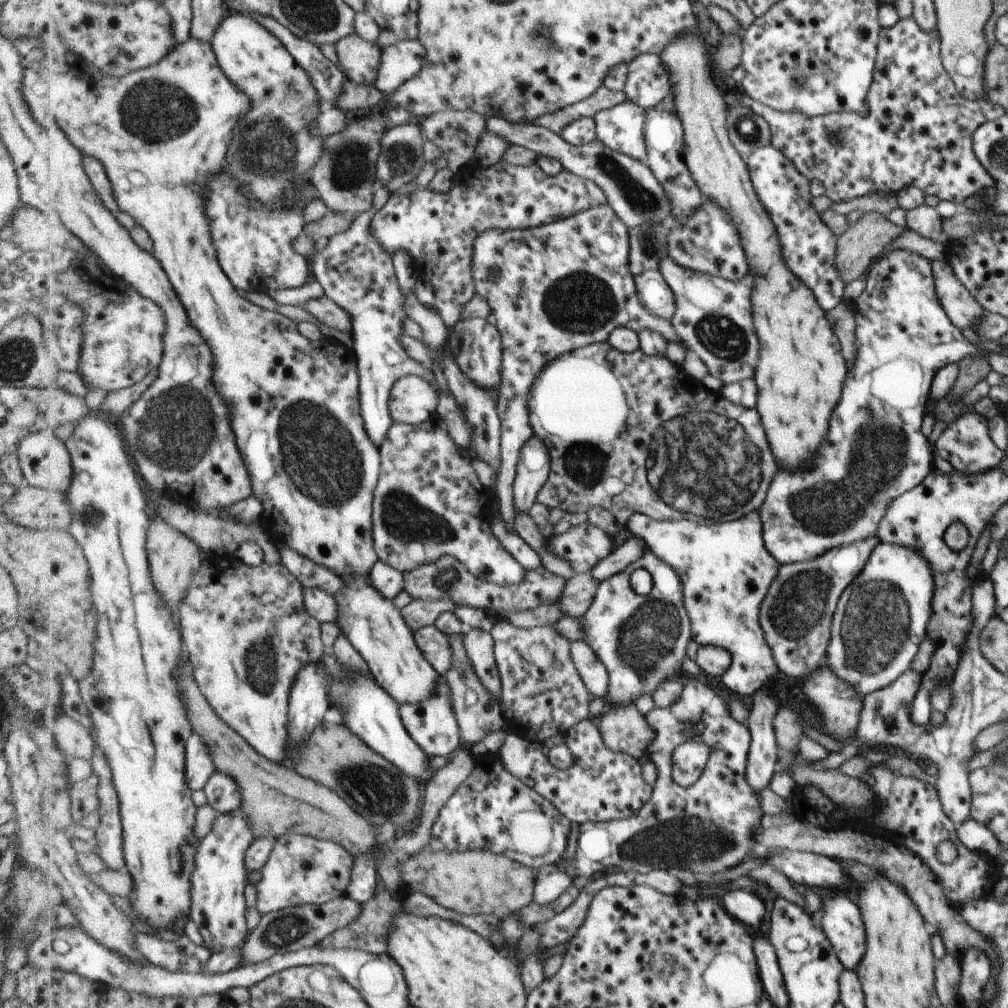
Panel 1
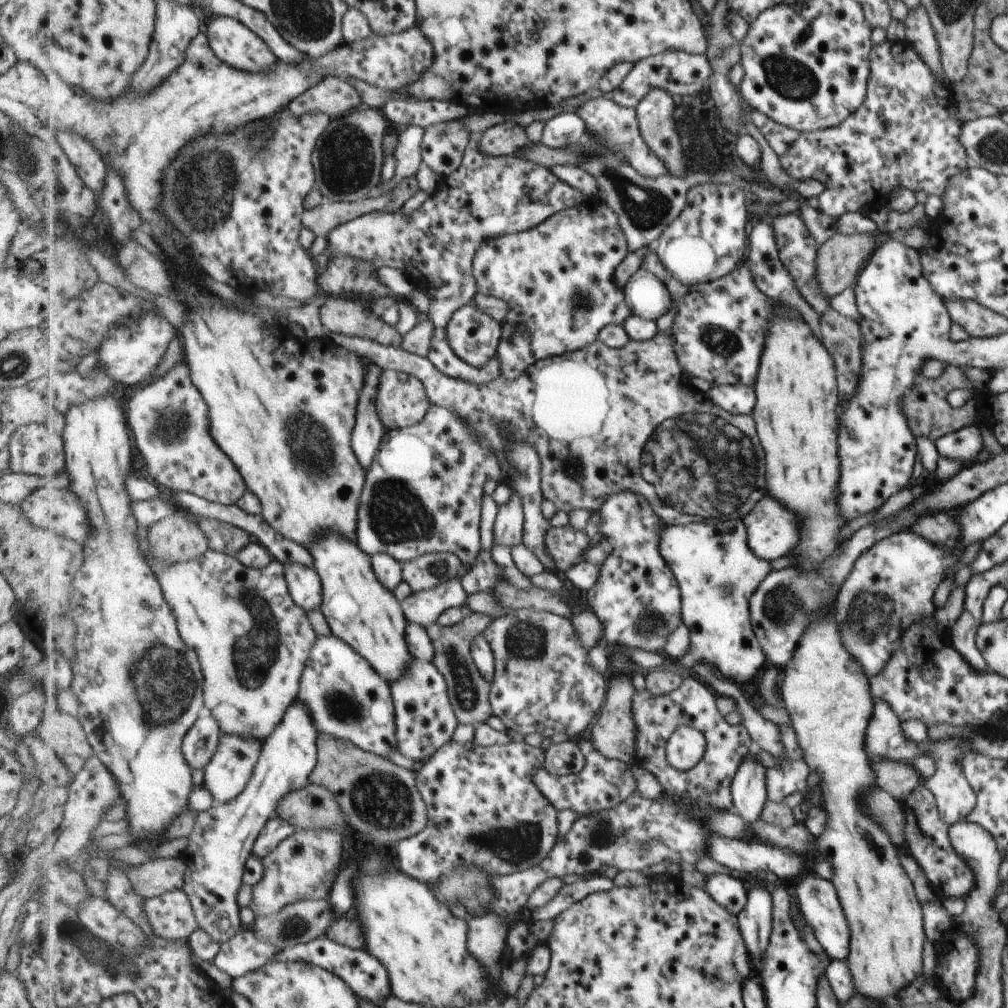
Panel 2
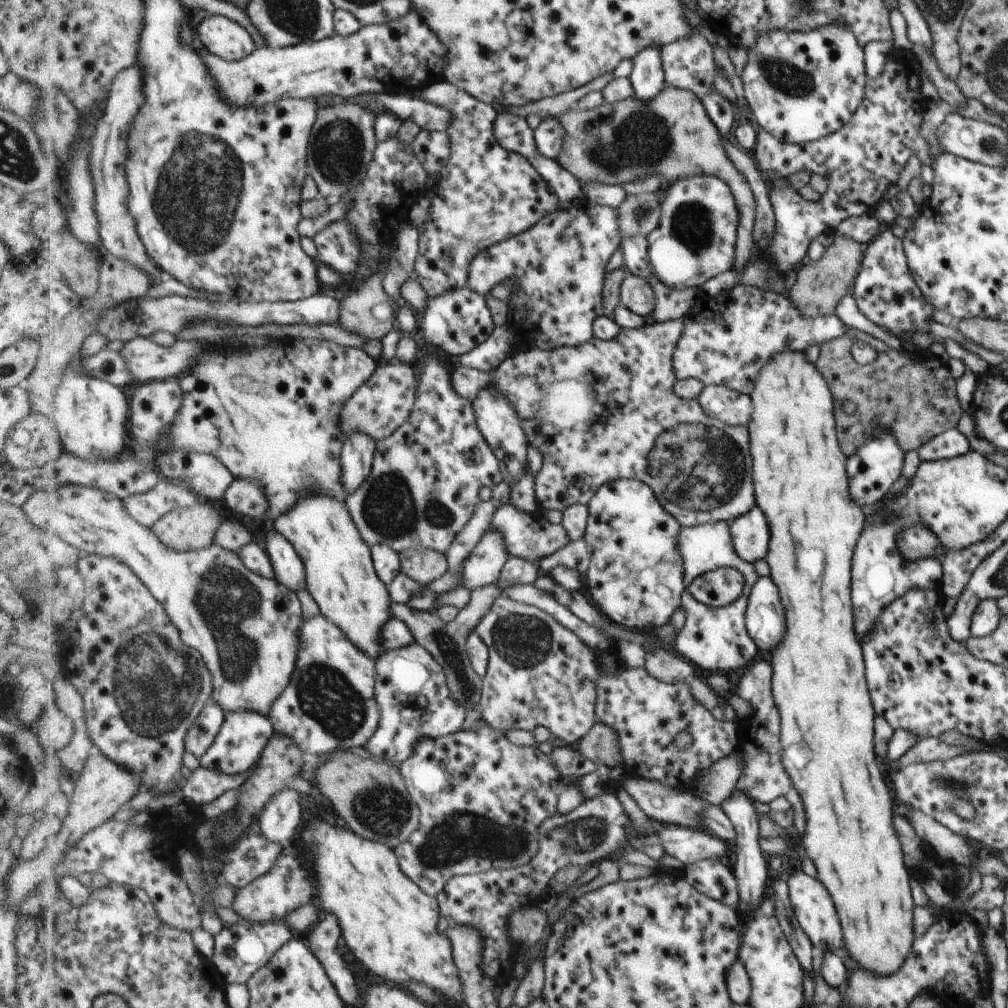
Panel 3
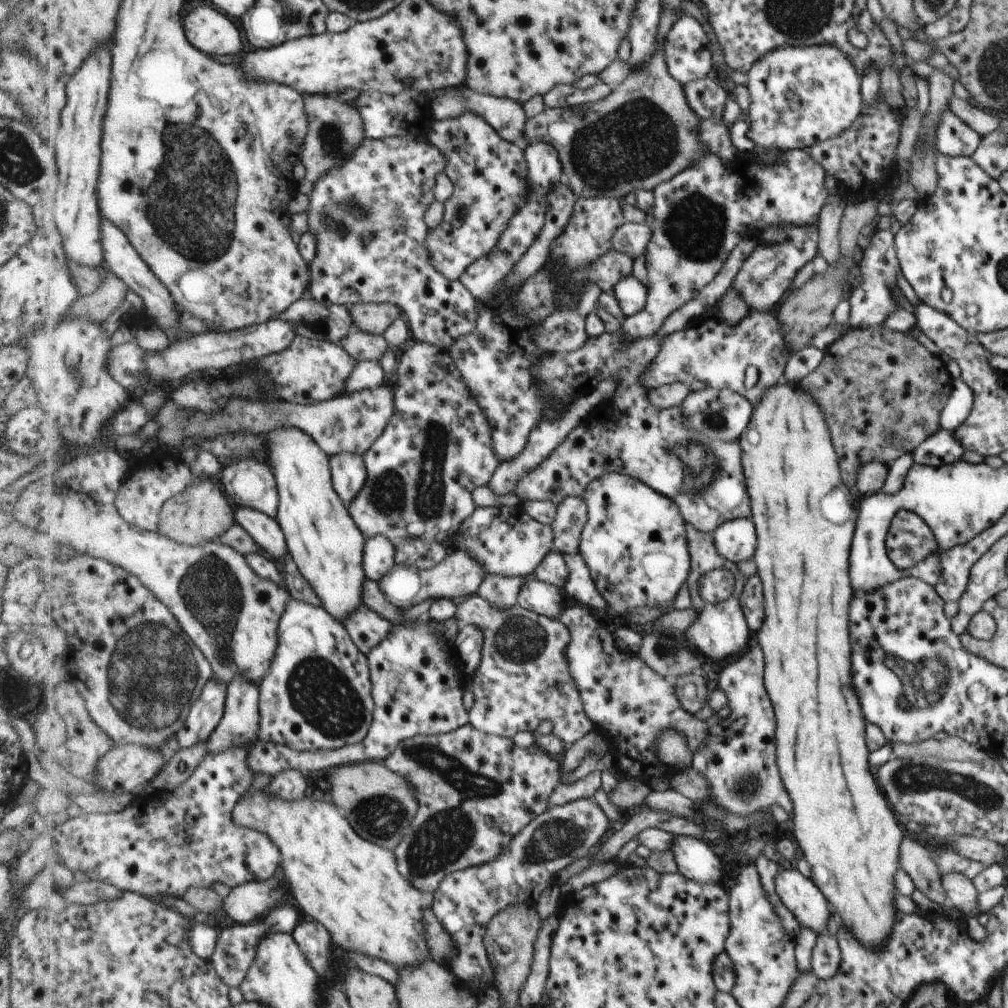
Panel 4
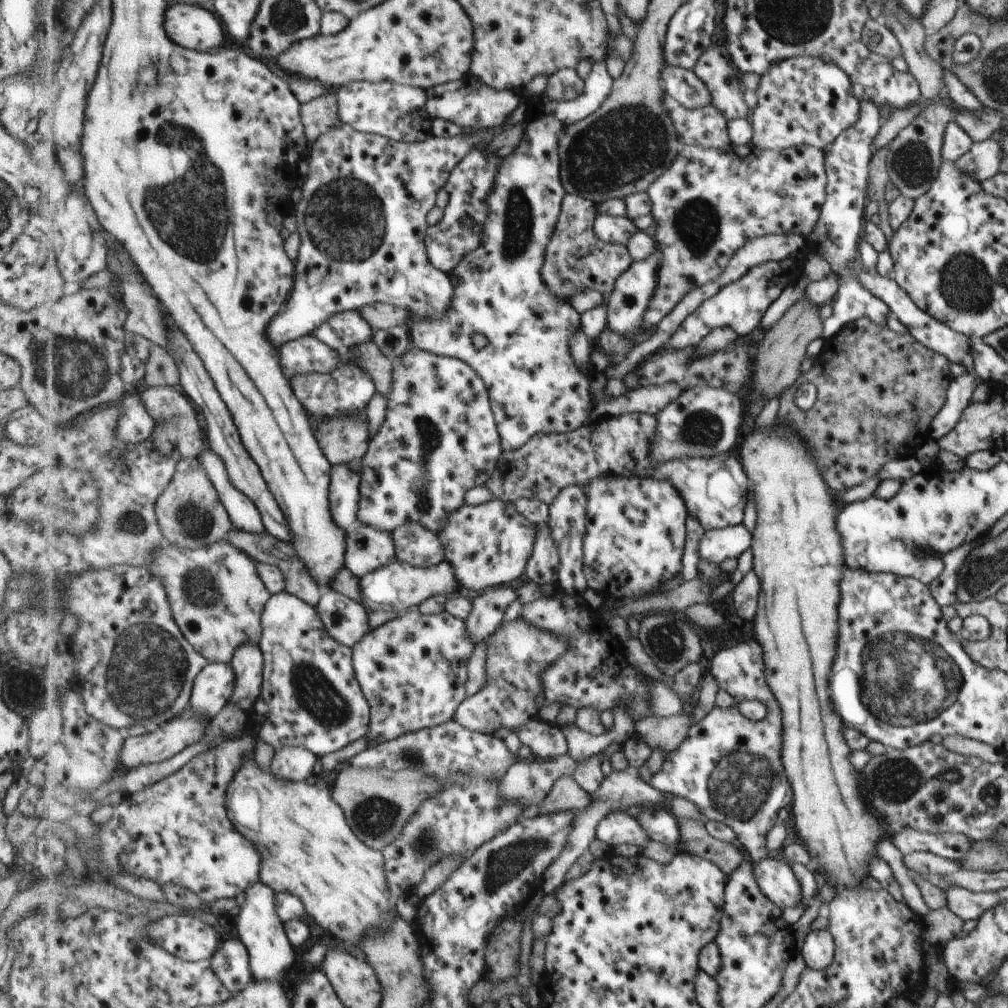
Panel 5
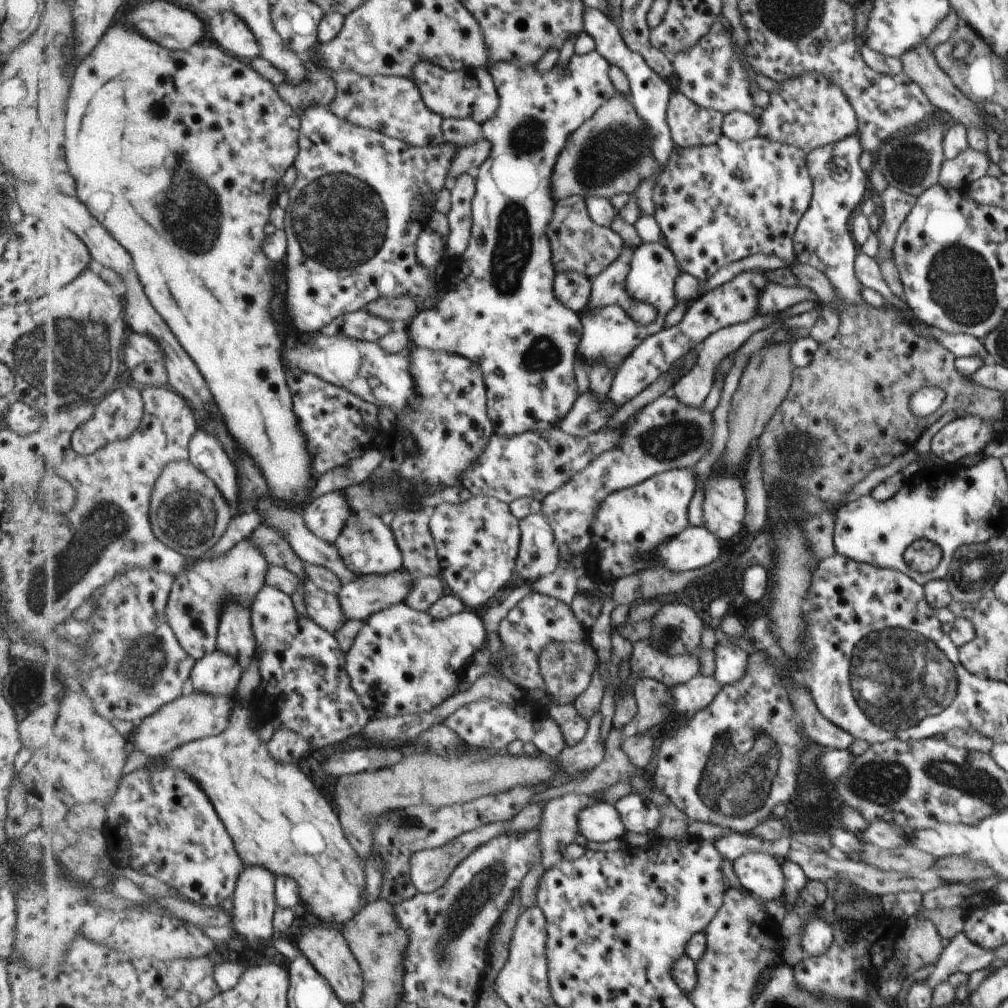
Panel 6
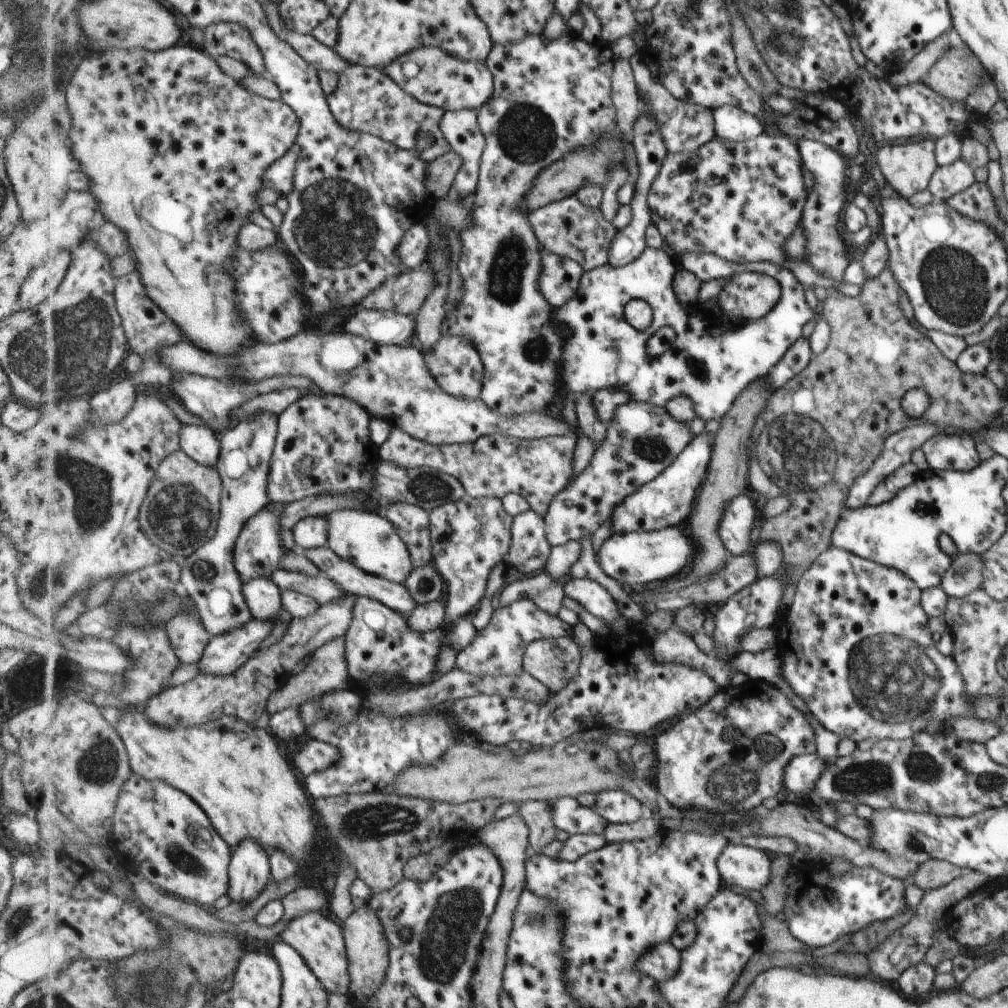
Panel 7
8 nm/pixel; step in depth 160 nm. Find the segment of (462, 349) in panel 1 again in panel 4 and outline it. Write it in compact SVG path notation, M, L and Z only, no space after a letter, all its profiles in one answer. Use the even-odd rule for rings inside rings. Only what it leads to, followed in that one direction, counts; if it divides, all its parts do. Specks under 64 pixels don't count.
M365 137L353 159L350 159L345 165L329 171L329 174L326 174L316 184L314 191L309 195L312 201L307 214L310 216L311 232L318 236L318 255L310 263L312 284L309 292L311 292L312 297L315 297L316 301L321 301L326 305L333 303L335 305L345 305L346 307L356 305L357 303L396 304L408 315L408 324L416 341L438 346L443 351L448 351L461 337L475 333L480 317L480 303L477 302L477 297L460 280L454 281L441 274L441 271L438 271L432 265L427 248L430 228L425 222L424 216L428 212L429 206L435 201L435 196L433 196L435 178L437 178L437 174L439 173L443 172L445 174L447 166L448 160L444 157L440 148L429 141L408 141L403 137L385 137L384 139Z

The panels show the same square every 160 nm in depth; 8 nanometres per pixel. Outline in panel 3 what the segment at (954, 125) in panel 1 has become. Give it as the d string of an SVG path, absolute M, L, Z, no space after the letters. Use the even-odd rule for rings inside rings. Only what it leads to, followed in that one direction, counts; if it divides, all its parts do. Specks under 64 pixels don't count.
M892 48L885 59L882 71L875 78L866 77L863 98L859 106L837 132L818 138L816 141L793 144L778 139L775 135L769 134L769 131L761 128L757 130L756 141L750 155L760 173L765 175L763 178L773 180L777 177L807 173L809 176L821 175L828 182L827 190L816 202L803 200L790 186L781 188L774 185L774 189L768 194L771 211L774 214L774 229L765 252L781 276L784 276L793 264L801 261L813 238L817 238L819 234L834 234L839 224L847 217L859 217L869 208L873 208L873 204L879 202L879 196L883 196L885 188L889 188L889 184L895 184L903 164L909 160L911 154L917 157L920 164L926 164L931 168L932 162L944 152L942 149L939 149L939 152L933 152L929 140L917 134L919 124L921 124L921 112L917 110L913 112L913 126L911 126L911 104L923 102L923 91L920 90L921 81L924 80L919 80L912 53Z

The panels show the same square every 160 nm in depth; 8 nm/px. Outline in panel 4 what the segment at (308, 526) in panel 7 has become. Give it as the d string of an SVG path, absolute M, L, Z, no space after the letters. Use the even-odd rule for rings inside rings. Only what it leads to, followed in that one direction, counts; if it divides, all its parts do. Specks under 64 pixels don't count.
M339 453L331 456L332 479L335 490L345 498L345 502L353 502L368 481L368 467L364 455L355 453Z

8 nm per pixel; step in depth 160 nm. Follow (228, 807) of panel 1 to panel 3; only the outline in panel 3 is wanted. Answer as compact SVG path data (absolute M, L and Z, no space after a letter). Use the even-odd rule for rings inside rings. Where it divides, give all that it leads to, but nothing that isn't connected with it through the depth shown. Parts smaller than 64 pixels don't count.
M253 711L226 713L216 741L199 759L200 766L231 776L247 773L256 766L274 733L272 719L265 715Z

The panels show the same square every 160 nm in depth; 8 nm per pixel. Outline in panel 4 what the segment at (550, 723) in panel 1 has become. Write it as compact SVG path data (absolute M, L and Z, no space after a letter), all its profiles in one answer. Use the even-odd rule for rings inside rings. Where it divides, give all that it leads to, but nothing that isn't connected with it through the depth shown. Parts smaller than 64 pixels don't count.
M479 594L460 600L455 617L462 626L475 625L487 632L482 661L471 680L476 701L469 711L470 723L477 730L513 739L517 733L523 731L535 733L541 722L551 721L554 722L553 734L565 744L575 745L596 728L595 723L586 713L580 687L570 669L568 646L572 642L572 631L565 626L565 623L527 610L519 603L505 608L494 607Z

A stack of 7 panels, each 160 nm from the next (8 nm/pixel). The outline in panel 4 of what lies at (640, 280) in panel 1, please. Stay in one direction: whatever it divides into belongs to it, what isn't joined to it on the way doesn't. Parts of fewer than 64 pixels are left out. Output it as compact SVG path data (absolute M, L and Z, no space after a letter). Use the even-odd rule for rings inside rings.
M636 277L621 279L613 294L618 298L622 314L626 318L638 315L648 304L648 287Z

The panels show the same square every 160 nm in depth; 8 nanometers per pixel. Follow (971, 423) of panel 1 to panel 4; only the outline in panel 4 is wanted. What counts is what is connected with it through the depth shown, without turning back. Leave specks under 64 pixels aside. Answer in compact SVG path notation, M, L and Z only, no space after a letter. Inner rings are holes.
M941 429L921 442L910 455L913 463L936 467L958 461L963 452L964 448L954 439L954 434Z

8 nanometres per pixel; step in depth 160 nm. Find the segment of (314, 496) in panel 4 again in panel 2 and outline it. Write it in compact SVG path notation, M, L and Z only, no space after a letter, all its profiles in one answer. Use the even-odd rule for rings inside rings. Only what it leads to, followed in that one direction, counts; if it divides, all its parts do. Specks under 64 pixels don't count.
M326 531L317 543L307 548L313 554L314 569L322 581L324 600L321 612L332 633L363 655L387 683L403 679L414 660L406 642L409 623L402 602L377 578L371 556L336 531Z

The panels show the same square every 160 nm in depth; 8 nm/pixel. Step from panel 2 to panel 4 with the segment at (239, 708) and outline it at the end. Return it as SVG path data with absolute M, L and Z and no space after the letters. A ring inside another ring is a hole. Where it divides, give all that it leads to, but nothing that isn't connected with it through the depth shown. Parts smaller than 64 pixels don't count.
M115 447L95 452L97 454L91 454L91 451L81 454L76 452L55 475L48 473L29 483L16 498L11 510L13 518L24 527L35 529L48 537L56 536L61 544L70 546L78 553L108 560L137 575L172 610L181 628L212 662L217 680L229 688L235 677L244 675L260 686L270 673L279 649L280 622L292 600L292 594L285 586L261 578L249 566L245 555L219 540L194 547L178 543L158 530L146 531L127 522L116 507L116 498L119 487L127 478L129 460L121 458Z

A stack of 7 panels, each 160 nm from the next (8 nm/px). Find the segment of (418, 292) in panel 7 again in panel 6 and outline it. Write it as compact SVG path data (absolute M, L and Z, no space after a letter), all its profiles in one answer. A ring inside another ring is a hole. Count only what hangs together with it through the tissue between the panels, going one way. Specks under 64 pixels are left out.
M411 295L382 298L379 301L370 302L366 308L372 315L381 317L383 320L411 324L420 313L419 303L416 300Z

